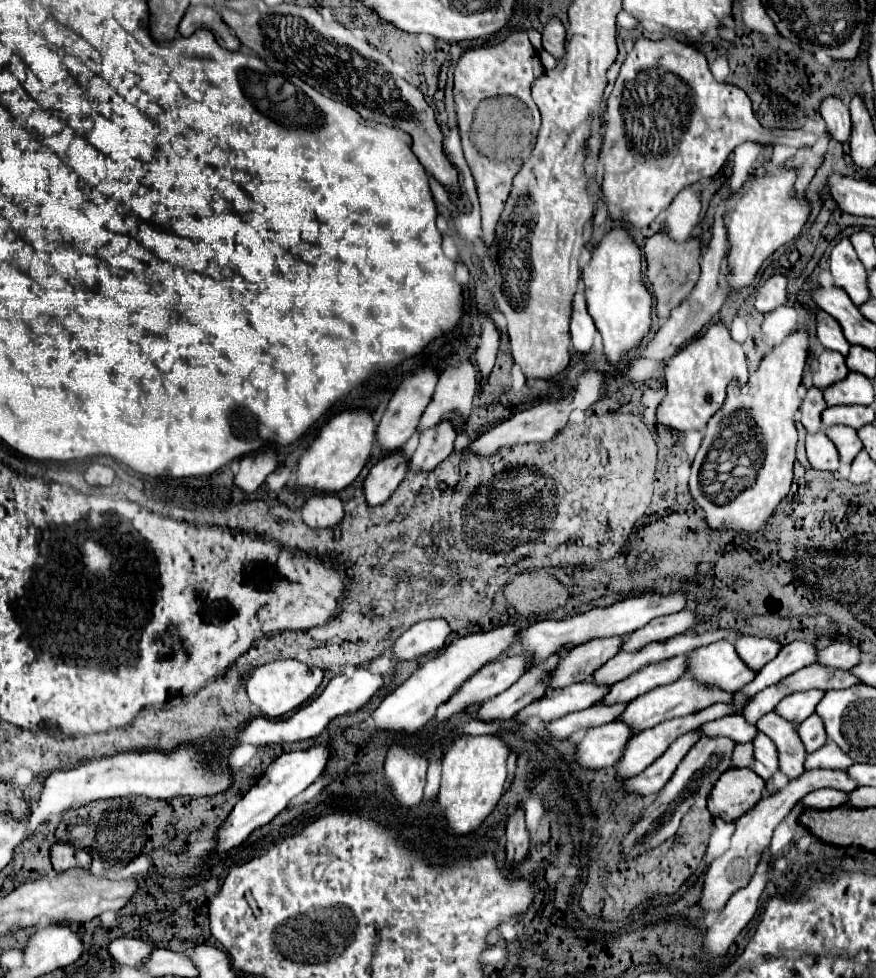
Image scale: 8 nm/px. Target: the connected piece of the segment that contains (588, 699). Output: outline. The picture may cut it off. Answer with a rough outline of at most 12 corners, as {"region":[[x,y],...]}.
{"region":[[594,681],[548,689],[518,721],[550,723],[600,703],[610,685]]}

